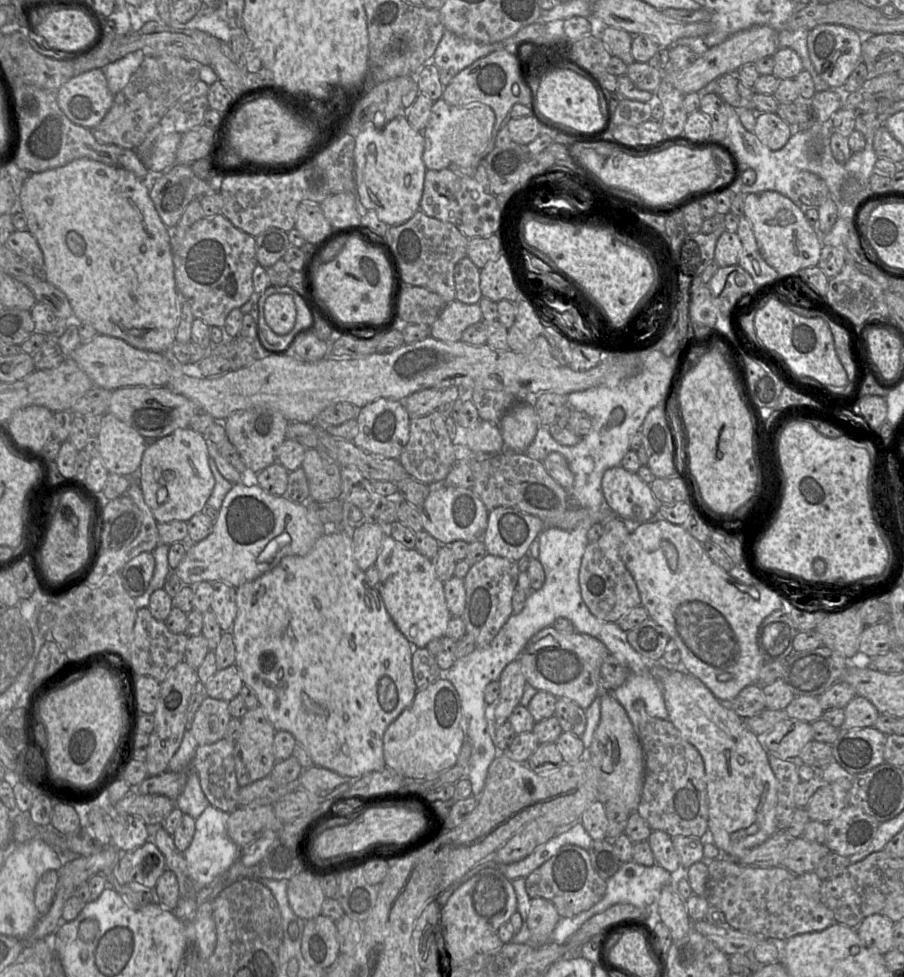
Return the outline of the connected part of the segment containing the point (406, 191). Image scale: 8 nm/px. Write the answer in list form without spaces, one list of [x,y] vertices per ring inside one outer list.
[[[405,116],[391,120],[382,130],[365,129],[355,137],[354,163],[356,195],[365,210],[373,210],[388,226],[397,226],[411,219],[420,210],[425,173],[423,161],[424,137],[416,131]]]

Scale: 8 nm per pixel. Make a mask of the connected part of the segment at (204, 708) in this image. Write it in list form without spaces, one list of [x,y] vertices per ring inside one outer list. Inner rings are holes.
[[[206,697],[198,707],[190,728],[199,746],[212,744],[224,738],[226,728],[232,718],[229,702]]]

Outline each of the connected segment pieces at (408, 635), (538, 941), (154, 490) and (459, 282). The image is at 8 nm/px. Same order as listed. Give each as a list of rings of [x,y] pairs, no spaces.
[[[386,533],[382,539],[375,565],[379,572],[378,590],[386,610],[405,638],[417,648],[425,648],[431,640],[446,636],[446,629],[452,615],[445,601],[443,582],[436,576],[431,560],[418,553],[414,548],[406,548]]]
[[[543,898],[531,899],[527,919],[530,943],[534,946],[542,946],[550,942],[551,935],[560,918],[557,909],[549,900]]]
[[[190,427],[176,429],[168,436],[148,442],[137,472],[137,483],[158,523],[187,522],[204,510],[215,485],[209,457],[210,443]]]
[[[463,257],[454,269],[456,299],[465,304],[478,304],[482,298],[480,290],[480,269]]]

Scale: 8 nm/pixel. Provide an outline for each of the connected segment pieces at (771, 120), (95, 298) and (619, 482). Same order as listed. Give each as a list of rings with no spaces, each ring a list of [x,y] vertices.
[[[757,113],[753,133],[770,150],[779,150],[792,135],[793,127],[776,113]]]
[[[79,158],[58,168],[29,174],[22,185],[19,204],[26,218],[27,230],[36,238],[43,253],[43,278],[65,294],[73,310],[73,321],[87,323],[95,328],[98,334],[122,339],[135,348],[164,353],[176,342],[175,332],[179,324],[180,312],[174,278],[171,229],[167,228],[160,219],[149,196],[149,190],[150,181],[143,181],[129,170],[89,158]]]
[[[621,465],[606,470],[601,482],[609,509],[629,525],[639,525],[659,516],[660,502],[650,484]]]

